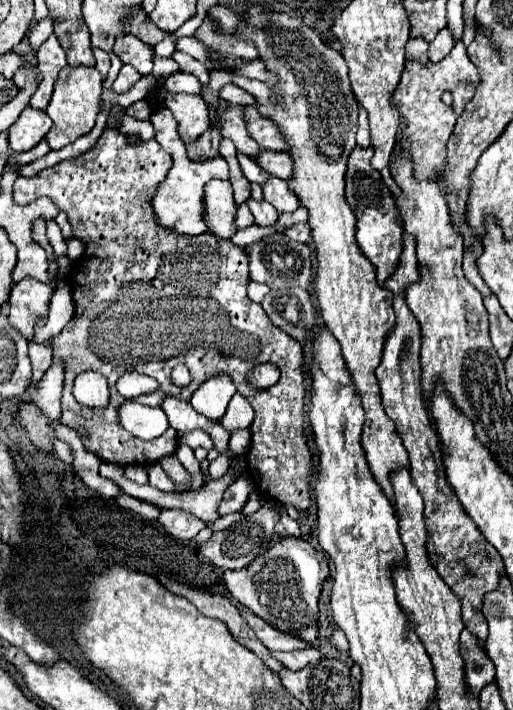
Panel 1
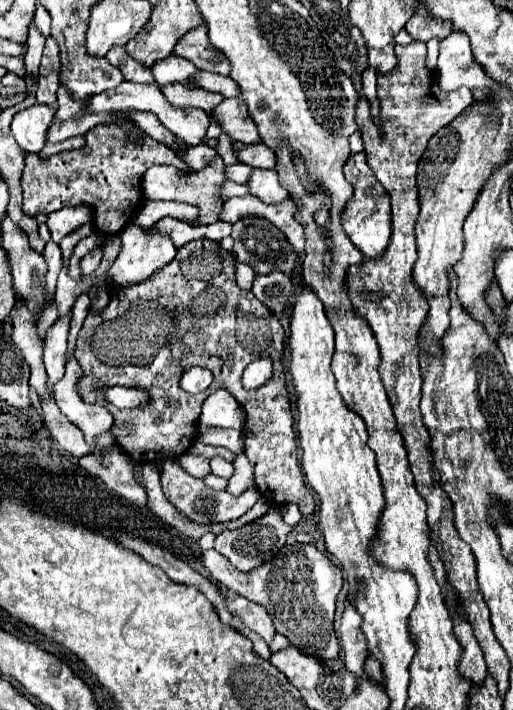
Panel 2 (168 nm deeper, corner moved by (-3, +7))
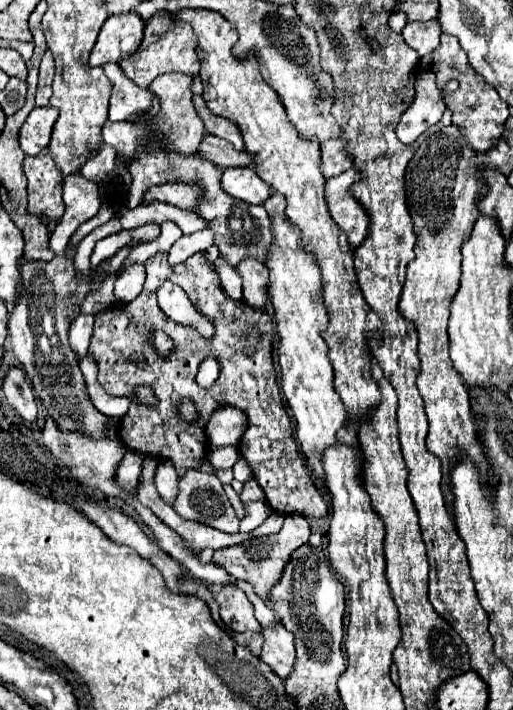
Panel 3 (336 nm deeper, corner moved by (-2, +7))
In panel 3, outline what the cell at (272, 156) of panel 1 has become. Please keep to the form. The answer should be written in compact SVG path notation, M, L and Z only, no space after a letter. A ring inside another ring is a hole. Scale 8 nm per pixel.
M210 134L202 136L202 142L198 146L198 154L200 158L210 160L214 166L226 168L226 166L248 166L252 156L246 152L236 152L230 142L222 140L222 138L214 138Z

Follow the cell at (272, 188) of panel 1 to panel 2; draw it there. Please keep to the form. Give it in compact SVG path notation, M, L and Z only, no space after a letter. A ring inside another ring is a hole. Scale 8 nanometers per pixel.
M255 168L247 186L249 186L251 194L261 198L265 204L279 204L289 198L289 194L287 194L287 190L283 190L275 170Z

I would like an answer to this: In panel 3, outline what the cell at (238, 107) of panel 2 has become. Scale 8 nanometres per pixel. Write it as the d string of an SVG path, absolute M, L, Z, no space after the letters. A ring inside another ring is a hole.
M192 96L192 102L194 102L194 108L196 108L196 114L202 118L204 126L206 126L206 132L208 134L214 134L218 138L224 138L226 142L230 142L236 150L242 150L244 142L242 142L242 136L238 132L238 126L226 118L220 118L216 114L212 114L210 110L206 110L206 102L202 100L202 96Z

